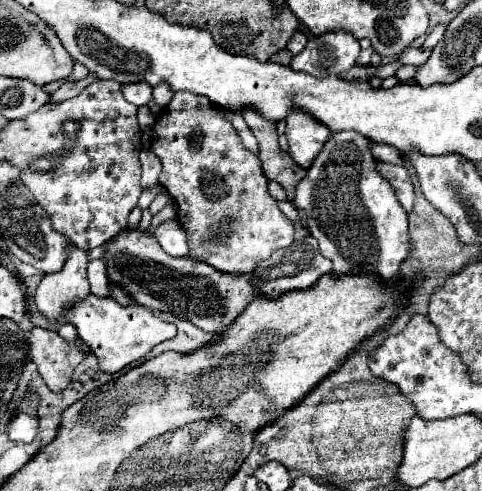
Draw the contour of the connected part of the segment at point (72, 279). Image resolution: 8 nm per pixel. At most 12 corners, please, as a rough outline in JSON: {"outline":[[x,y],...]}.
{"outline":[[68,245],[64,267],[44,275],[34,301],[48,319],[62,317],[90,293],[88,255]]}

